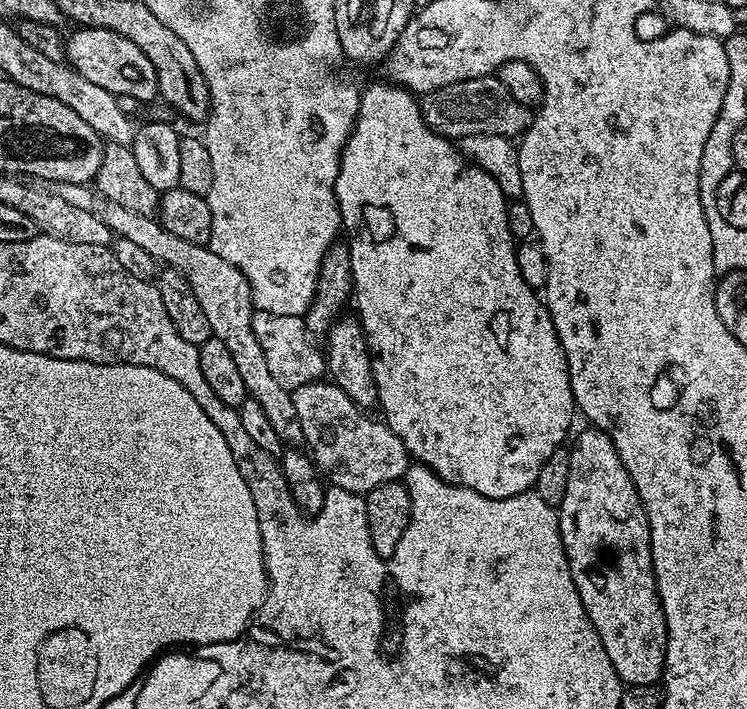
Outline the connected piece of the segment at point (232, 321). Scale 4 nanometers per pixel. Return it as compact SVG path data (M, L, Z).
M55 182L51 185L50 191L58 194L58 198L62 198L70 206L88 210L90 214L94 214L94 218L102 218L102 222L110 226L113 237L120 239L121 236L126 243L133 244L138 251L145 252L146 255L153 256L156 260L161 260L161 265L183 274L190 282L190 290L194 290L194 298L198 298L202 311L206 313L206 319L210 321L213 336L226 342L226 347L229 348L234 358L250 399L258 402L258 406L262 406L266 418L269 419L283 444L289 448L300 448L304 444L304 435L302 426L298 423L294 398L291 392L287 392L270 375L270 369L266 366L266 358L262 355L262 346L258 346L258 338L254 338L254 322L252 321L254 293L250 282L242 274L242 270L238 270L227 255L211 247L182 242L182 238L177 238L174 234L170 234L170 230L163 228L156 216L138 214L135 210L122 210L118 202L110 202L105 196L94 194L88 184Z

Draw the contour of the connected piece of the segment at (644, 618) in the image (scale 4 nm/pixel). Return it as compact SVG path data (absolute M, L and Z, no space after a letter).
M588 426L585 429L585 432L576 441L574 441L575 439L571 441L570 451L568 453L568 457L570 458L570 482L566 482L566 498L562 498L558 509L560 513L560 533L562 534L562 542L564 543L566 558L570 566L570 574L574 578L574 586L582 598L582 606L586 610L586 614L590 618L594 630L598 630L598 638L602 638L602 646L606 646L606 654L610 654L610 662L614 666L618 678L625 686L629 684L637 684L638 686L660 684L664 675L664 659L666 658L666 646L668 645L668 627L666 626L666 618L664 617L662 602L660 601L658 586L656 585L654 570L652 569L652 539L650 538L648 515L638 498L638 490L634 486L634 482L630 478L626 466L622 466L622 458L618 458L618 450L614 450L612 439L606 433L600 431L599 428Z

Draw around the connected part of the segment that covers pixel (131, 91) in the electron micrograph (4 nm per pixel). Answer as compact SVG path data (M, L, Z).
M83 26L75 29L76 33L66 40L67 63L82 78L89 82L95 82L102 86L102 90L110 90L114 95L129 95L138 98L141 102L156 100L160 87L158 86L158 74L150 63L150 58L130 42L122 34L105 28L86 28Z

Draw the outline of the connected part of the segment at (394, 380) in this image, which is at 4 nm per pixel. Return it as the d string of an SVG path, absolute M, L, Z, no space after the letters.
M383 82L384 84L372 84L368 89L360 92L360 109L356 112L356 125L353 126L348 141L344 143L344 151L340 153L340 169L338 170L338 178L336 179L336 204L340 207L340 222L343 231L348 231L346 243L348 253L350 254L350 266L352 267L352 286L354 289L354 308L358 313L360 324L364 328L364 337L368 339L368 351L372 353L372 369L374 370L374 382L378 386L378 398L380 399L378 408L382 413L382 419L390 430L394 430L394 434L398 434L398 438L402 438L402 446L406 446L409 457L413 461L416 460L420 464L425 464L428 472L436 472L438 478L442 478L447 484L457 484L463 488L474 490L478 494L482 494L486 498L514 498L518 494L529 491L535 485L538 478L538 470L542 470L546 458L550 458L550 454L554 454L554 450L561 447L569 439L568 431L572 428L572 415L577 415L578 409L576 399L572 396L572 387L570 386L570 374L568 373L568 363L566 362L566 354L560 345L558 334L554 330L554 322L548 313L548 306L538 295L537 289L526 286L526 282L522 282L522 274L518 274L518 262L516 261L517 241L512 239L510 230L508 229L508 205L509 201L502 194L502 190L498 186L498 182L494 182L494 178L490 178L490 174L486 174L486 170L482 170L477 164L470 164L465 160L459 147L446 136L440 136L434 130L430 130L430 126L426 126L426 122L420 113L419 99L407 88L391 82Z

